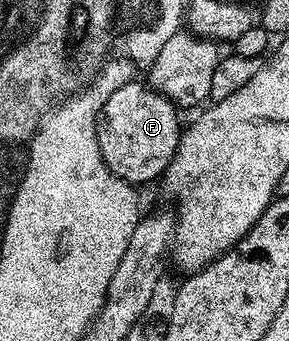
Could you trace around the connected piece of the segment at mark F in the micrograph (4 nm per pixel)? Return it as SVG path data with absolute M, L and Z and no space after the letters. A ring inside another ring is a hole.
M141 80L129 81L124 87L112 91L108 95L108 103L98 114L98 142L100 143L100 155L104 163L120 179L130 182L135 187L142 187L145 181L154 181L165 174L170 165L170 160L178 150L178 140L182 138L183 122L178 122L180 110L177 105L172 104L164 95L151 89L149 84L140 83Z

